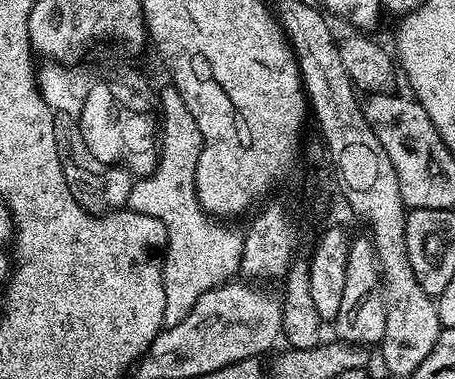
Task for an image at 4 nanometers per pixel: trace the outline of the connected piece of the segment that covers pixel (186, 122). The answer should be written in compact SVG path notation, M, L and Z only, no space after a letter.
M166 86L159 92L159 159L157 168L152 174L144 178L134 179L131 194L127 205L128 211L138 212L151 218L159 218L163 226L167 226L167 246L163 253L163 290L165 291L165 322L164 327L170 328L183 318L207 294L207 290L218 288L220 284L232 281L241 271L243 246L245 238L242 229L232 228L232 223L222 222L220 219L211 218L203 210L197 197L195 186L195 166L199 166L199 154L203 150L203 134L199 134L199 126L195 118L187 110L179 90Z

